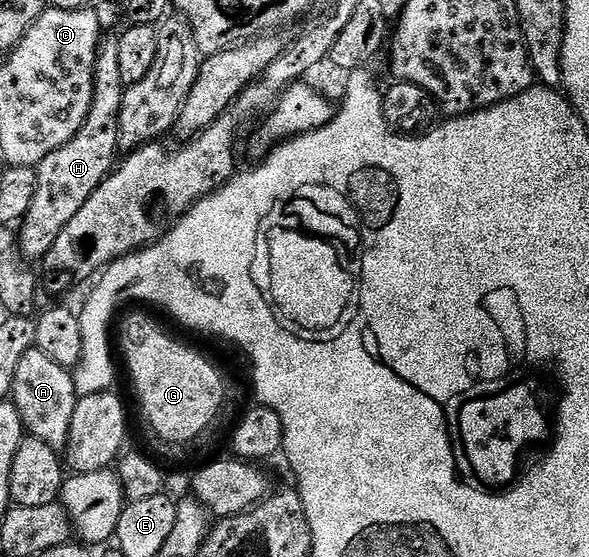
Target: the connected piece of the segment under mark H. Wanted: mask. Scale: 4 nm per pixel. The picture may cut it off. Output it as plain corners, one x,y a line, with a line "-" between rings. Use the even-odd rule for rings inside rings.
96,57
94,63
94,99
90,103
90,113
86,123
82,123
82,127
78,127
78,135
74,135
74,139
70,139
70,143
58,147
58,151
50,151
50,155
46,155
46,159
42,159
42,163
35,166
38,191
34,191
34,203
30,203
30,211
26,211
24,220
18,226
19,252
25,258
44,259
46,257
66,223
70,222
70,219
82,209
86,199
94,194
95,189
106,180
108,174
117,164
118,156
116,157
116,153
121,152
118,143
118,115
122,111
124,90
125,83
118,68
118,57

